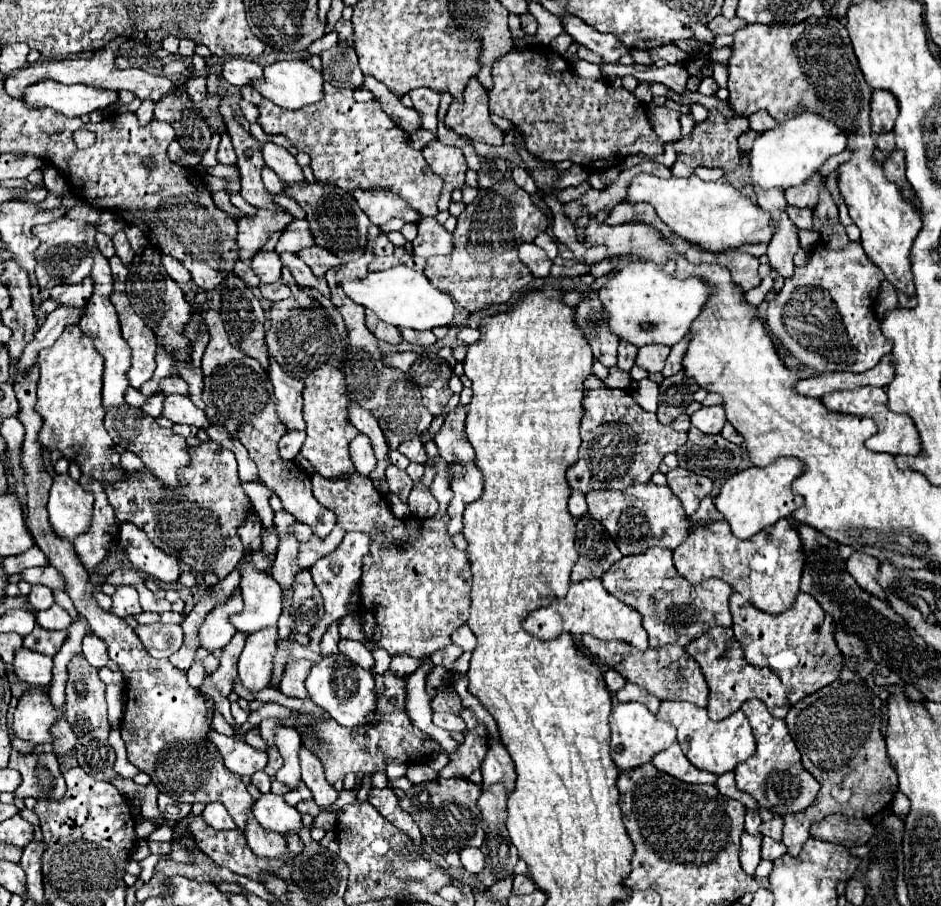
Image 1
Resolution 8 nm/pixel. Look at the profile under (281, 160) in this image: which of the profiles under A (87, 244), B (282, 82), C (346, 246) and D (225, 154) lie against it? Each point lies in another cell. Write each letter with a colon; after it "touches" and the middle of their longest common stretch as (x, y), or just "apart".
A: apart
B: apart
C: touches (295, 183)
D: apart

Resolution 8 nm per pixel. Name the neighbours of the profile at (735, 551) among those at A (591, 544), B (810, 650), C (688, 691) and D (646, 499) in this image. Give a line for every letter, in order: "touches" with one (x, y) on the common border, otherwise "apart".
A: apart
B: touches (763, 610)
C: apart
D: touches (684, 539)

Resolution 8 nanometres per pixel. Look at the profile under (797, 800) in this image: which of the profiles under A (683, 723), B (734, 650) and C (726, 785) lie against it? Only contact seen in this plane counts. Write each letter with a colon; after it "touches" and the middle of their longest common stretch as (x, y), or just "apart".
A: touches (753, 737)
B: touches (764, 704)
C: touches (742, 790)

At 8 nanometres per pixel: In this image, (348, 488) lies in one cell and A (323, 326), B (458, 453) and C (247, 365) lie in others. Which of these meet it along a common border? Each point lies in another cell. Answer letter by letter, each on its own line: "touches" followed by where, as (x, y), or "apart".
A: touches (333, 477)
B: touches (445, 460)
C: touches (322, 506)

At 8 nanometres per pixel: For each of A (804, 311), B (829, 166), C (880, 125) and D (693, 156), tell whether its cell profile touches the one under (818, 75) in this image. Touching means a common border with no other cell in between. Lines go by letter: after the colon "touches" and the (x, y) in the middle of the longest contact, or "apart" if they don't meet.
A: touches (871, 260)
B: touches (848, 159)
C: touches (869, 115)
D: touches (741, 114)

